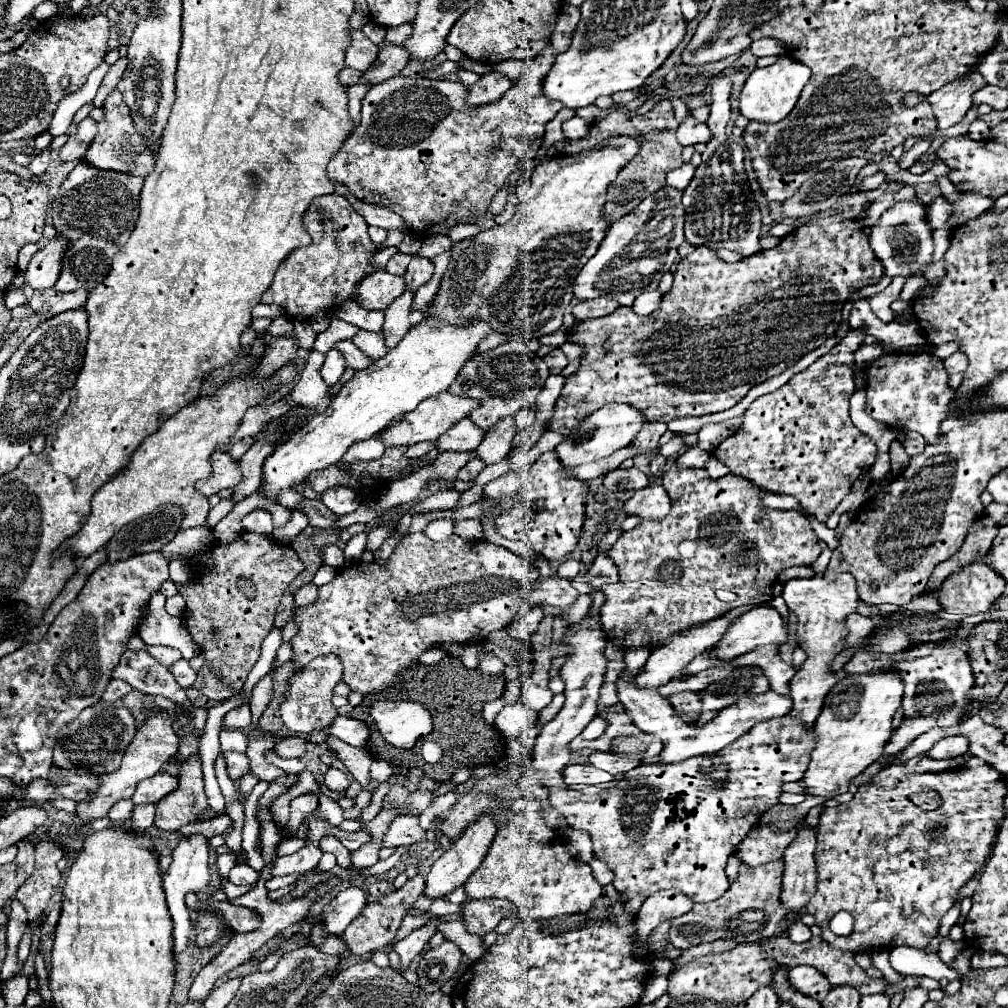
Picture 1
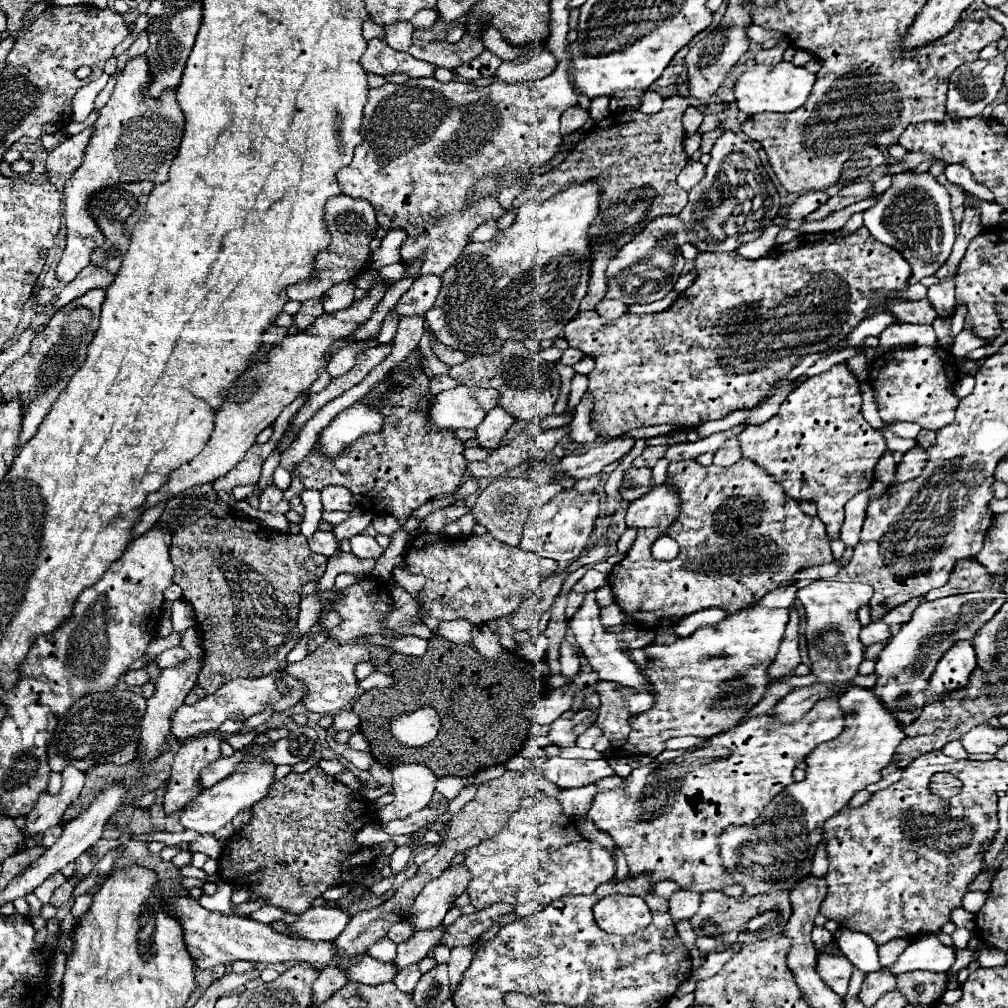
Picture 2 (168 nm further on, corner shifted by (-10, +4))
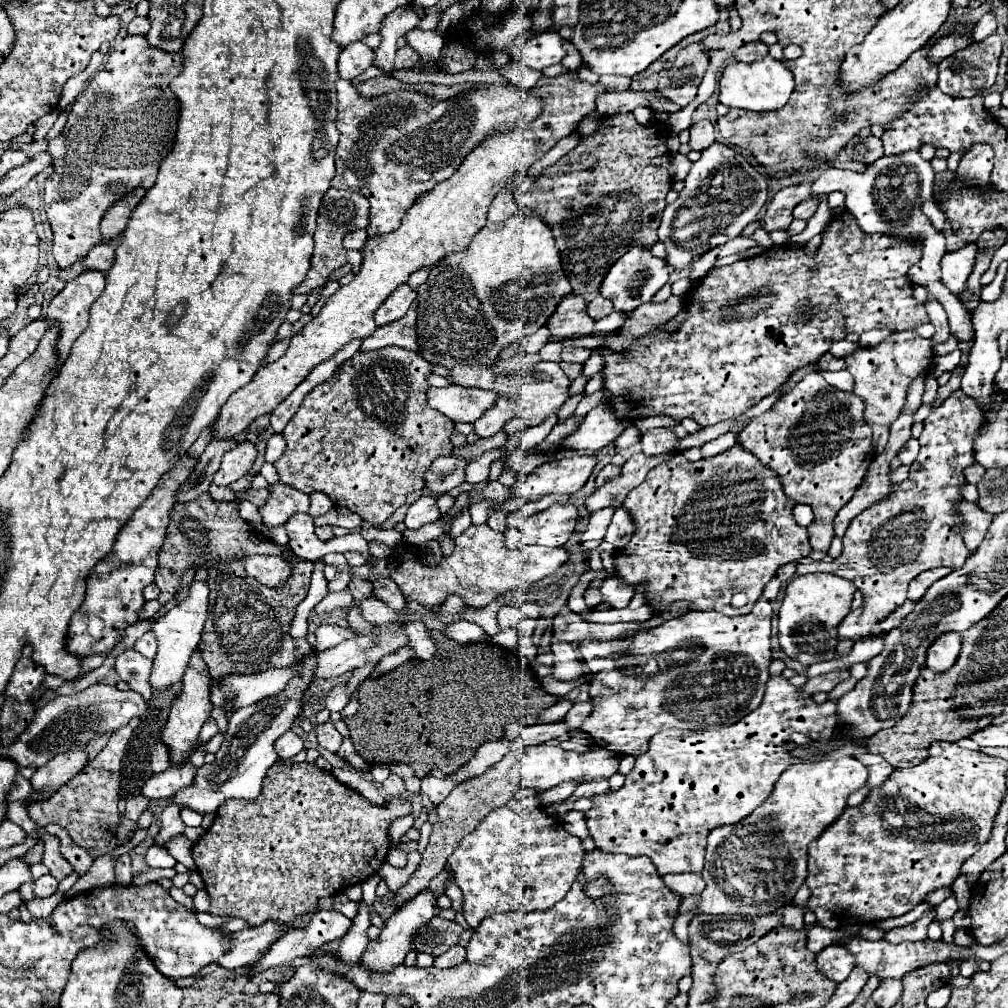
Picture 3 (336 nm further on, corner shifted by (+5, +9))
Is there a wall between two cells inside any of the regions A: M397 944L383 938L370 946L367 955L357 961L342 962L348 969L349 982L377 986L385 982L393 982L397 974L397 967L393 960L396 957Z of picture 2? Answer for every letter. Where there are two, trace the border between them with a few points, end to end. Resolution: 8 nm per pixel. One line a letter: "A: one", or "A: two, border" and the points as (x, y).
A: two, border (366, 955), (382, 962), (392, 962)

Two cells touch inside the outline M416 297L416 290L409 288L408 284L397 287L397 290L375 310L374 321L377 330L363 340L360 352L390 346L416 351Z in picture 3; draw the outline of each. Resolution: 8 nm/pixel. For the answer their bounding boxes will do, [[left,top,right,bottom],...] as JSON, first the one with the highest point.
[[374,284,416,327],[360,300,418,352]]

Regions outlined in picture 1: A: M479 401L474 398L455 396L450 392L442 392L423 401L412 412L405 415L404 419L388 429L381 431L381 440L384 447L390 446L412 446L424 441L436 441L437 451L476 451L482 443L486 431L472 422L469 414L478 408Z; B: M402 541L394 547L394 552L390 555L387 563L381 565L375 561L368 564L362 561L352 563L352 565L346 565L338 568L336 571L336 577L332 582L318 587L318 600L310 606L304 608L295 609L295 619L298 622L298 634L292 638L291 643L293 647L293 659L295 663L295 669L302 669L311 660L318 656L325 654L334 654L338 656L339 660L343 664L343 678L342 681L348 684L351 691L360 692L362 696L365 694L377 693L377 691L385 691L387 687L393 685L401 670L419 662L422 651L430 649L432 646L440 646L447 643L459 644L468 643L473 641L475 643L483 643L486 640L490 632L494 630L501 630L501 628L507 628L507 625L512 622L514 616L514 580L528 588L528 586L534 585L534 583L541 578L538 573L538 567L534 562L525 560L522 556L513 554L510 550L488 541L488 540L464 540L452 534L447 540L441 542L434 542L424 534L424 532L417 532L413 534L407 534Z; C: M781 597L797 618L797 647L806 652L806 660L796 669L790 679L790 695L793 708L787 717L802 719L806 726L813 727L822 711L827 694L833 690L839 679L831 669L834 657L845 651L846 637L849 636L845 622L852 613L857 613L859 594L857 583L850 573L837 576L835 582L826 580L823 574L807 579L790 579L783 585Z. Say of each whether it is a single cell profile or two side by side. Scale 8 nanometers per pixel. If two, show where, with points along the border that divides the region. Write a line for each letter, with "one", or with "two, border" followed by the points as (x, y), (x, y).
A: two, border (468, 417), (460, 419), (436, 439)
B: one
C: one

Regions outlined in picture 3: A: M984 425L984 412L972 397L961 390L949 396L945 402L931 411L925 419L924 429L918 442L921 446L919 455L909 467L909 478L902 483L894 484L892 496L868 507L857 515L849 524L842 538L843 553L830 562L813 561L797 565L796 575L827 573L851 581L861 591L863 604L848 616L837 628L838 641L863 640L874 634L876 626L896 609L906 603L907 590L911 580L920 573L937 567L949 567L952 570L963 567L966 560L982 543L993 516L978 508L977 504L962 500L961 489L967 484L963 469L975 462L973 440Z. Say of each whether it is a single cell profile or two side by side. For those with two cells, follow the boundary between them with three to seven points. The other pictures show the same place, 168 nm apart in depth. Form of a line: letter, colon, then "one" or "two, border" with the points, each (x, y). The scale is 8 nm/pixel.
A: two, border (961, 500), (956, 504), (955, 510), (961, 521), (960, 535), (962, 541), (970, 552)

